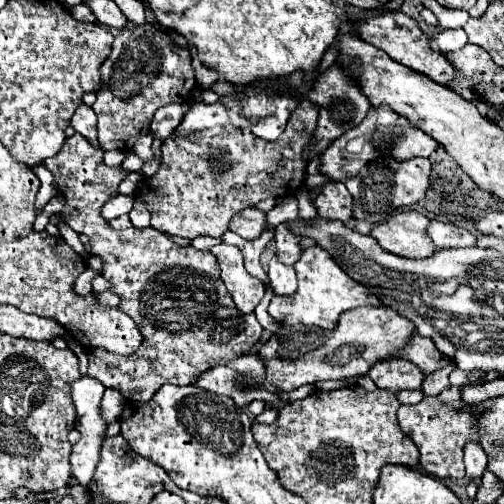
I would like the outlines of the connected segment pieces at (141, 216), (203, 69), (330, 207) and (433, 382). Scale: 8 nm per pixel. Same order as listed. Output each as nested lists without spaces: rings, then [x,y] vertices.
[[[138,195],[134,197],[134,207],[130,211],[130,221],[134,227],[148,227],[150,225],[150,211],[148,211],[148,205],[146,201],[142,201]]]
[[[190,45],[190,55],[192,55],[192,67],[194,67],[194,73],[196,73],[196,81],[202,89],[210,89],[218,79],[220,75],[214,71],[214,69],[208,69],[200,59],[198,59],[198,51],[194,45]]]
[[[328,181],[324,183],[320,195],[314,201],[318,215],[324,219],[340,219],[348,223],[352,219],[352,205],[354,199],[342,181]]]
[[[450,363],[450,365],[446,365],[446,367],[442,367],[442,369],[434,371],[434,373],[430,373],[430,375],[424,379],[424,383],[422,383],[424,395],[434,395],[434,393],[442,391],[442,389],[446,387],[446,377],[448,377],[454,369],[456,369],[456,365]]]

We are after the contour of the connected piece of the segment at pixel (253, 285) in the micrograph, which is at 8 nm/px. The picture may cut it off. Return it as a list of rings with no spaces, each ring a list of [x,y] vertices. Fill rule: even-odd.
[[[220,243],[220,245],[214,245],[210,249],[210,253],[220,263],[222,281],[224,281],[228,293],[232,295],[232,299],[236,301],[238,310],[244,314],[253,312],[266,293],[266,285],[260,279],[246,273],[244,257],[242,257],[240,249]]]

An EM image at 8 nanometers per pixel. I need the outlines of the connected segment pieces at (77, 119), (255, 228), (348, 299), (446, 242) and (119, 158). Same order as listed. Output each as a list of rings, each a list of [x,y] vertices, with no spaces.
[[[82,103],[76,109],[76,113],[72,115],[72,127],[78,133],[82,133],[90,143],[94,143],[94,139],[96,139],[96,115],[94,115],[92,107]]]
[[[244,209],[242,213],[236,213],[230,221],[230,231],[234,231],[236,235],[244,237],[244,239],[254,239],[258,237],[258,233],[262,233],[262,229],[268,227],[264,211],[258,209]]]
[[[318,245],[302,251],[300,259],[294,263],[298,275],[298,291],[292,297],[274,297],[268,313],[282,325],[318,325],[322,329],[332,329],[338,323],[342,311],[356,307],[380,307],[382,301],[370,293],[364,285],[348,277],[340,265]]]
[[[432,219],[426,227],[432,243],[438,249],[450,249],[450,247],[472,247],[476,245],[476,235],[472,235],[470,231],[456,227],[454,223],[448,221],[438,221]]]
[[[110,150],[104,152],[104,163],[108,167],[120,166],[126,158],[127,151]]]

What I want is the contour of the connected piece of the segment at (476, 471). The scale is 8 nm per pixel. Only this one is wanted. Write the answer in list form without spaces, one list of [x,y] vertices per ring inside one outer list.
[[[468,443],[464,447],[464,465],[466,465],[466,477],[468,479],[482,479],[484,471],[486,471],[486,453],[480,445],[476,443]]]

